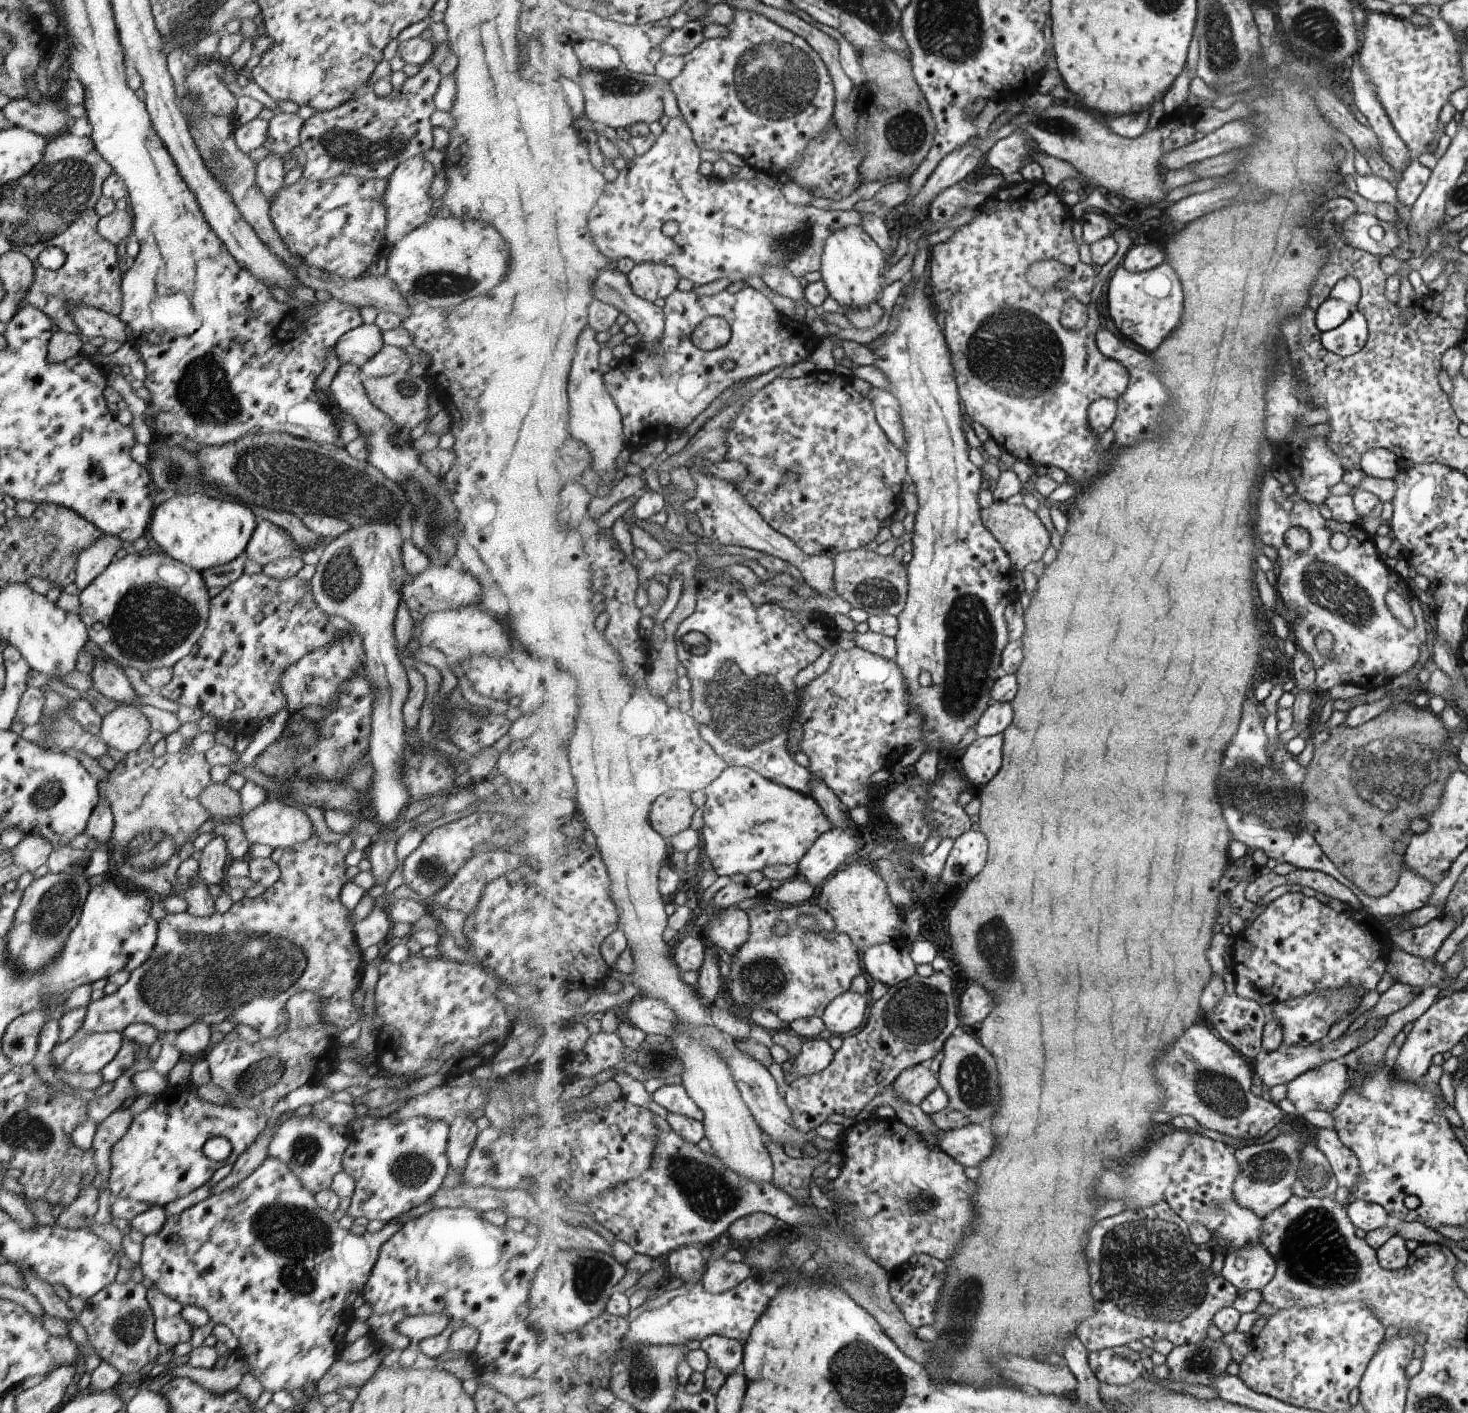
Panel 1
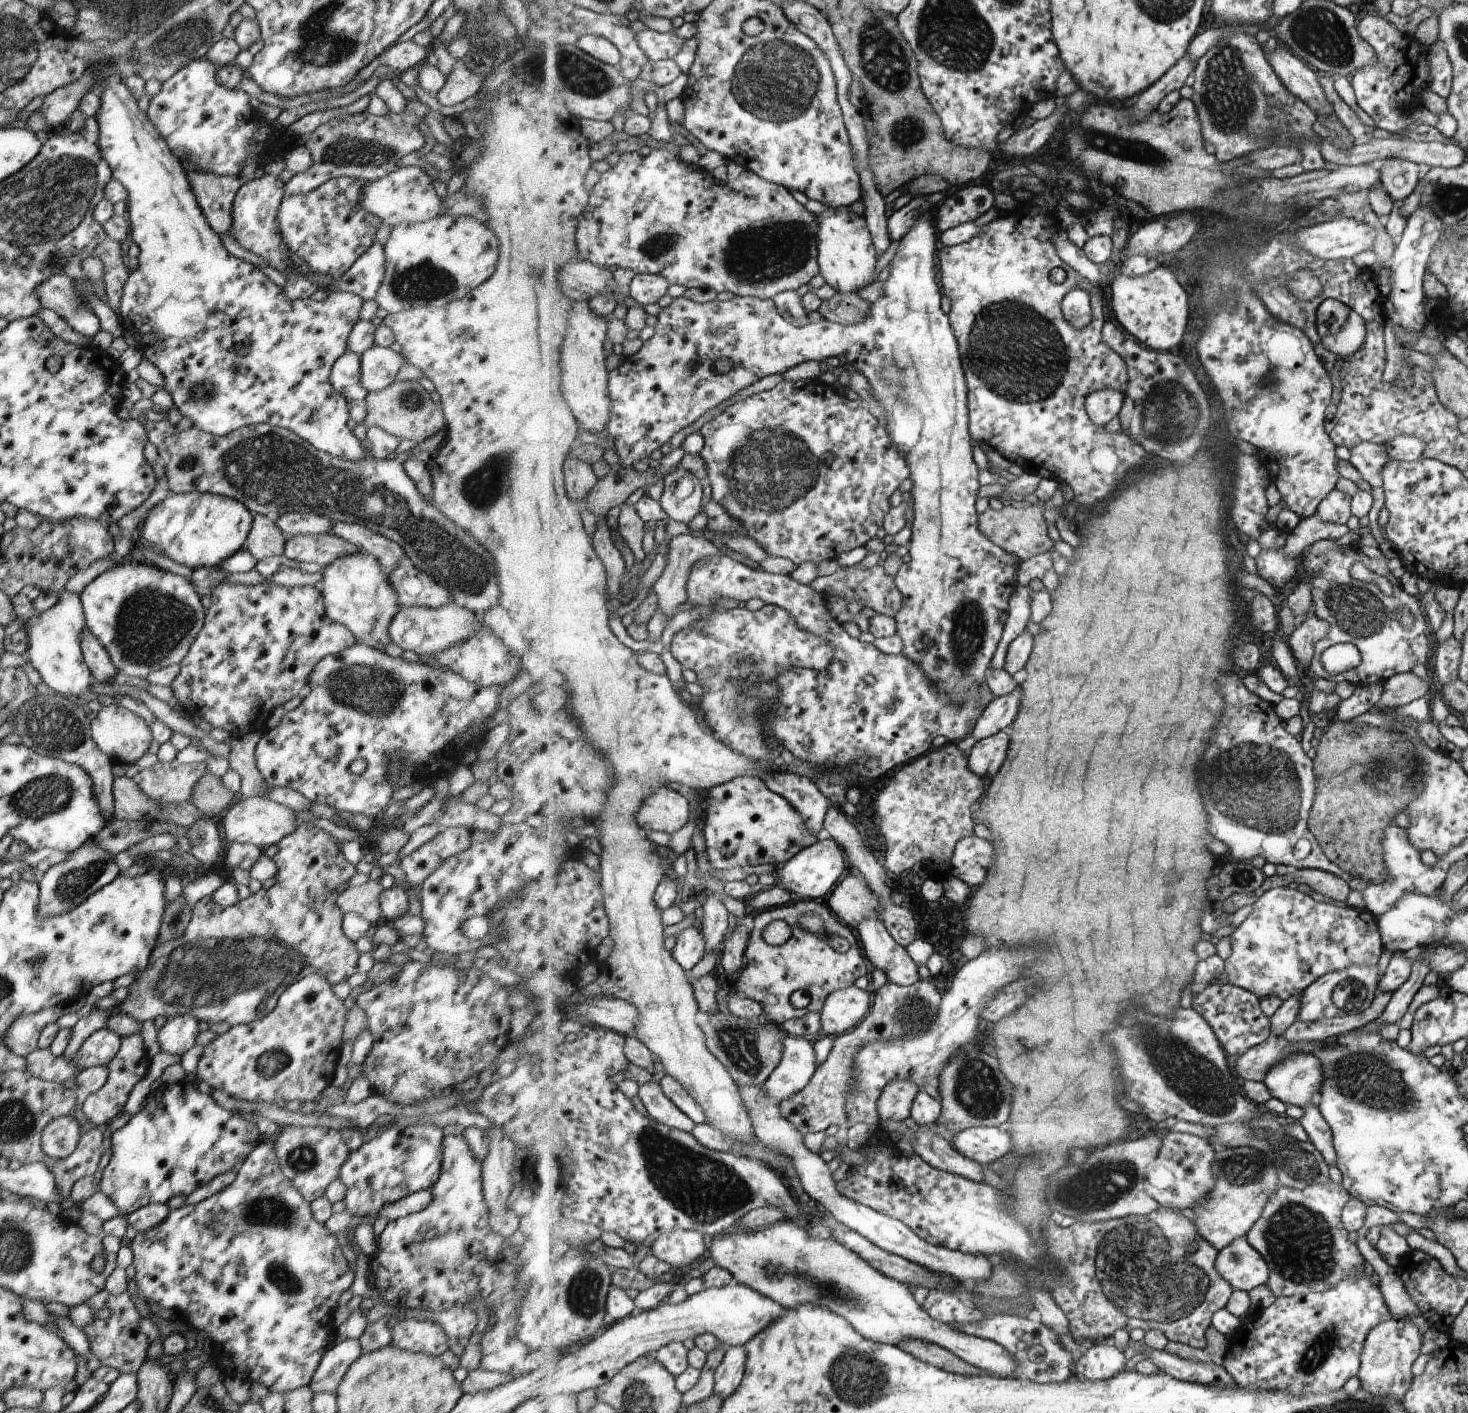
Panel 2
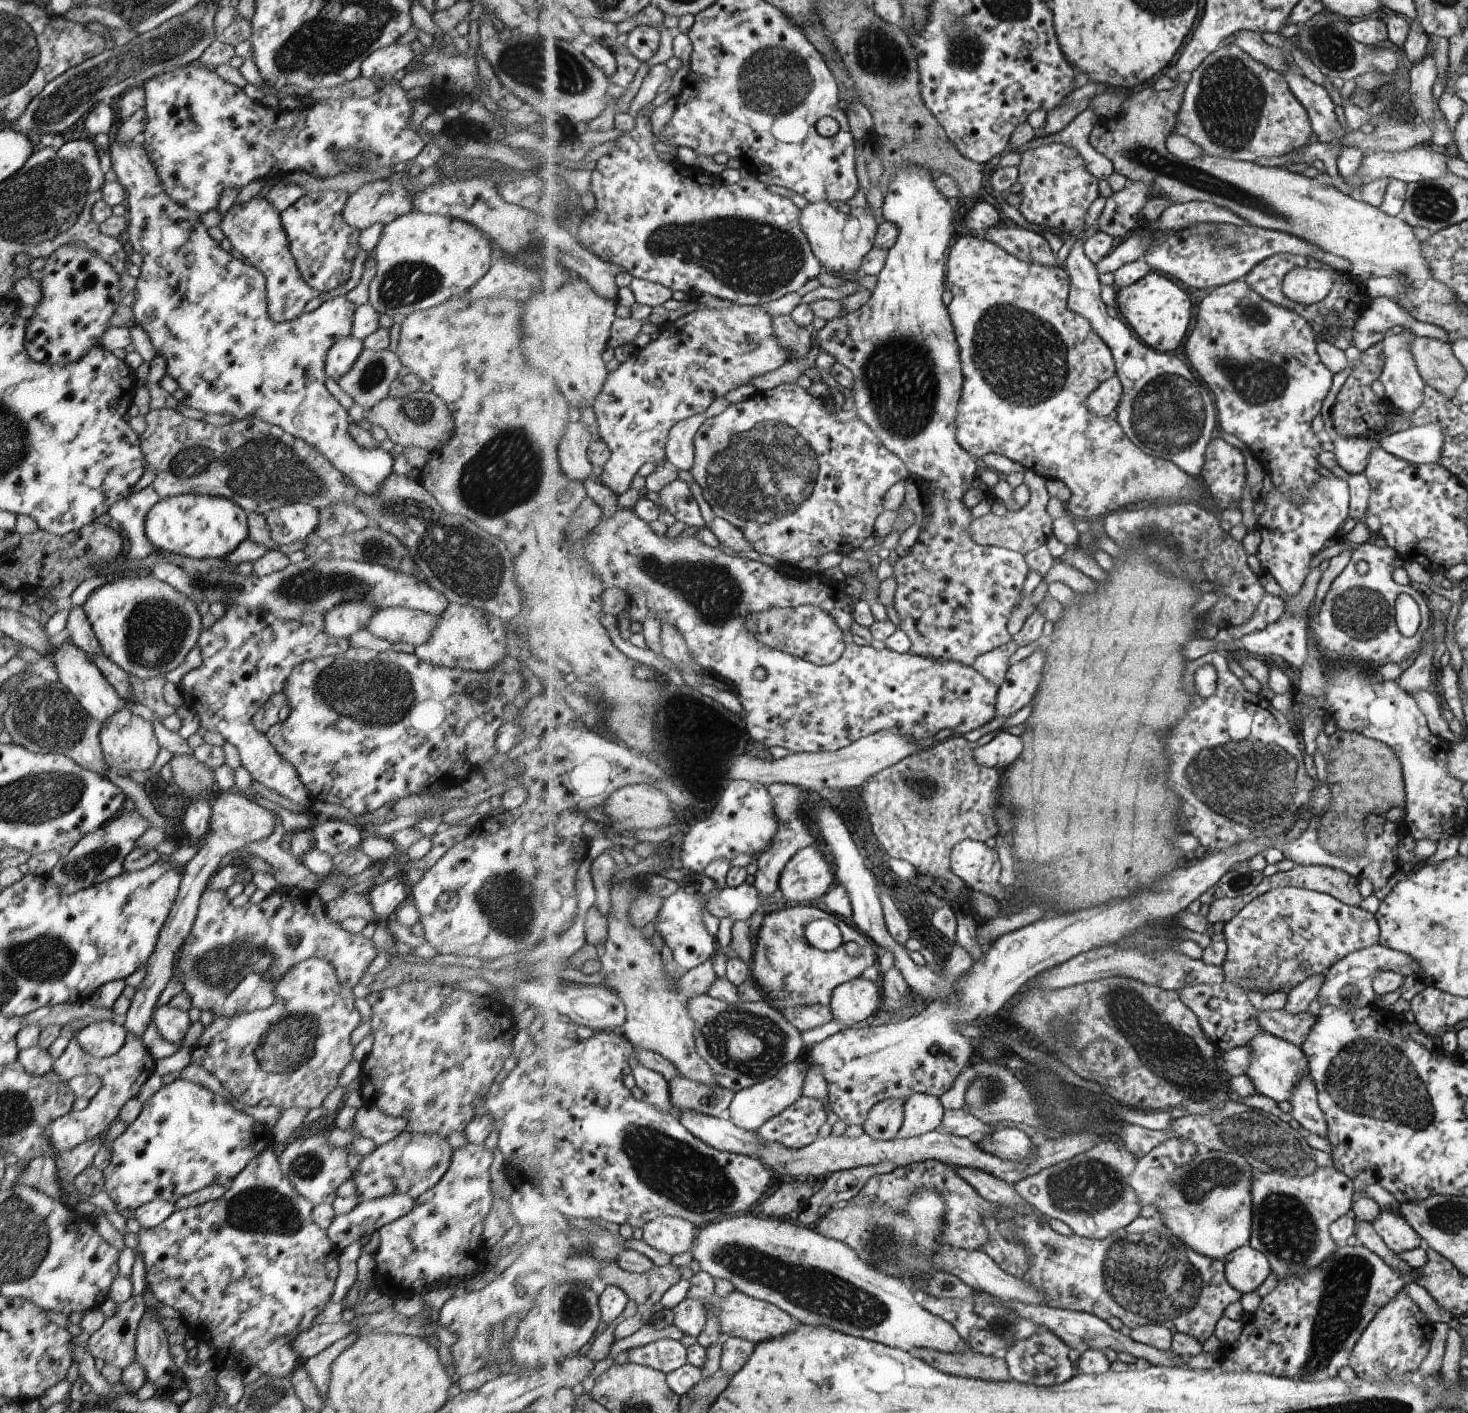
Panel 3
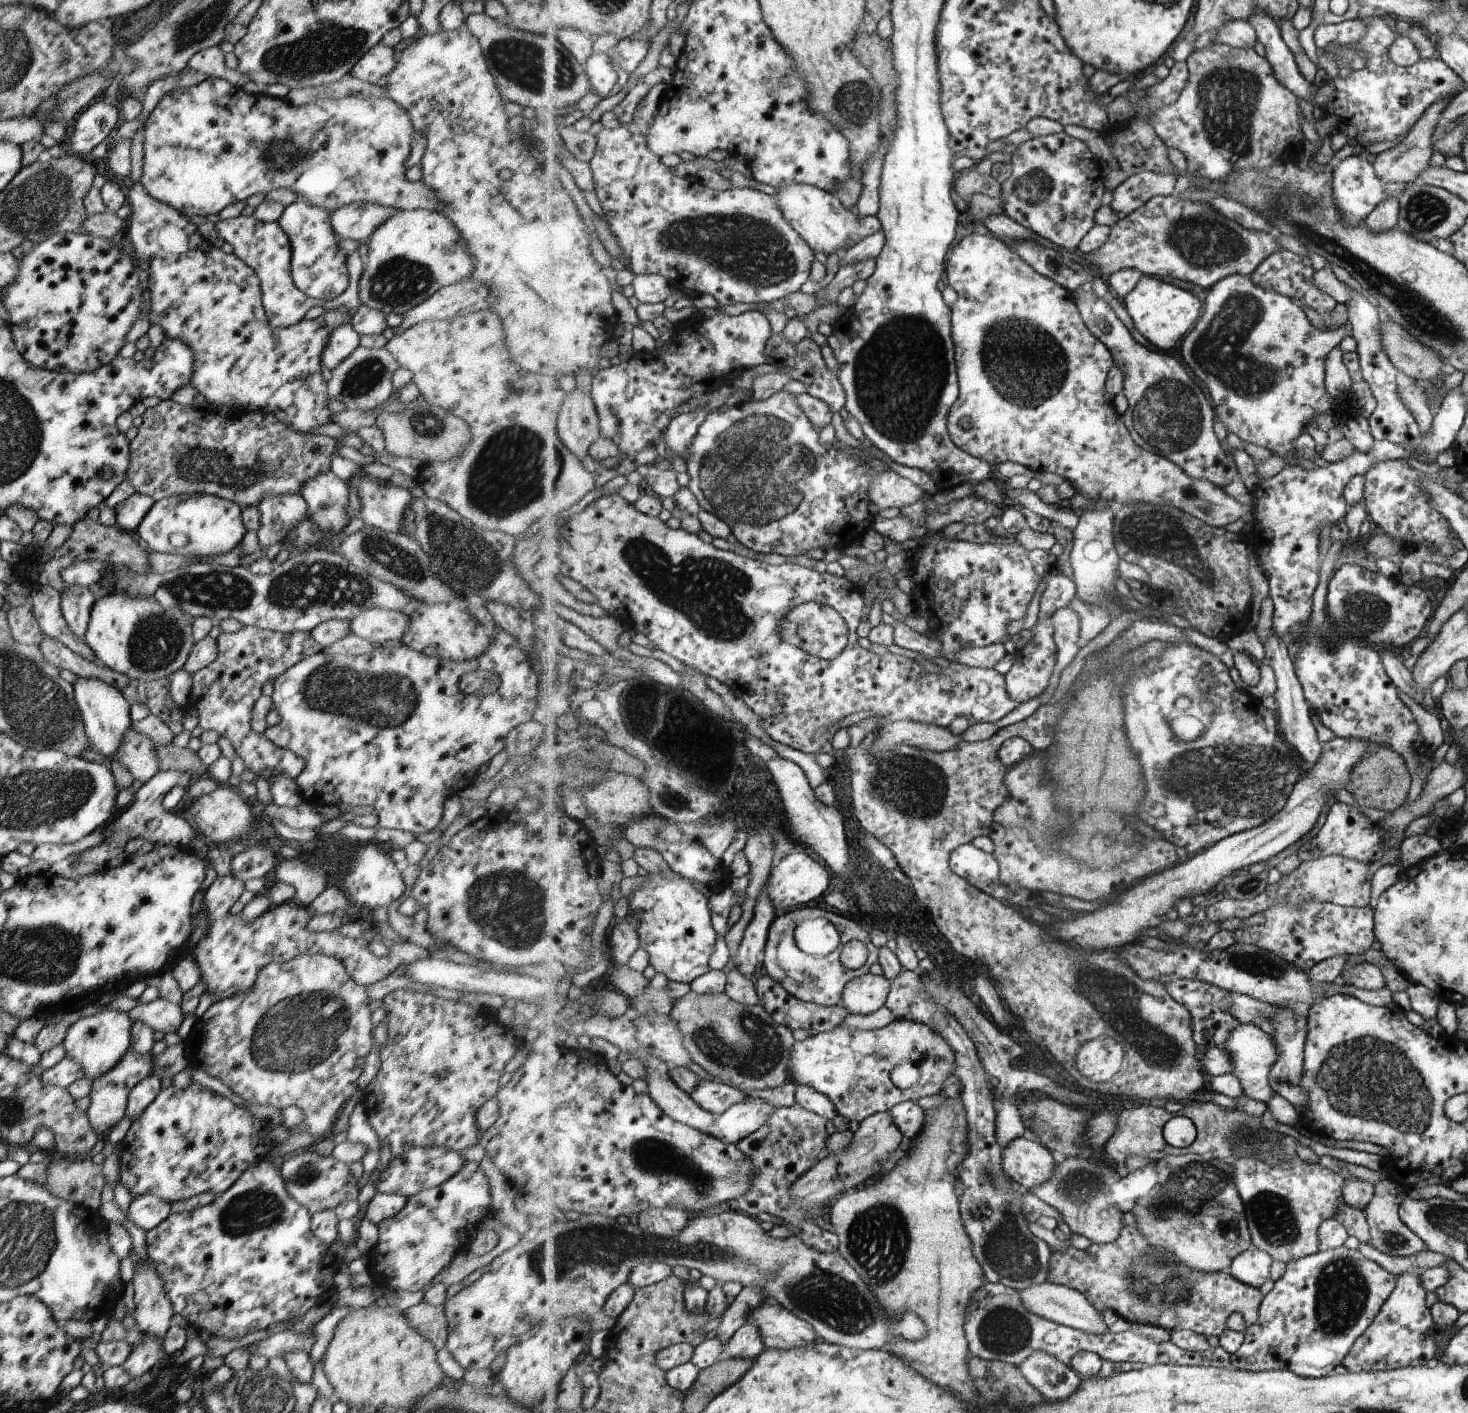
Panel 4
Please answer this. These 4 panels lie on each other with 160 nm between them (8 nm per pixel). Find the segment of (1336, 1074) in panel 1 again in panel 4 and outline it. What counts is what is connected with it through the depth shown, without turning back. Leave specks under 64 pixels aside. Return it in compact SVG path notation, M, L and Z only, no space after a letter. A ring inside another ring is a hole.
M1242 1023L1231 1031L1225 1048L1230 1052L1230 1058L1235 1063L1233 1074L1239 1077L1245 1094L1249 1098L1269 1102L1276 1094L1271 1083L1272 1068L1280 1057L1274 1036L1257 1025Z

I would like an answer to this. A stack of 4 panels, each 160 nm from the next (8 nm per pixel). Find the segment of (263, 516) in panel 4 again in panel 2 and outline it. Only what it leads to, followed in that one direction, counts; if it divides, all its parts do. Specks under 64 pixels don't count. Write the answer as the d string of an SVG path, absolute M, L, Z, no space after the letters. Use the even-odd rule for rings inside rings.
M285 513L273 519L285 538L296 534L329 533L333 528L333 522L325 515L315 513Z

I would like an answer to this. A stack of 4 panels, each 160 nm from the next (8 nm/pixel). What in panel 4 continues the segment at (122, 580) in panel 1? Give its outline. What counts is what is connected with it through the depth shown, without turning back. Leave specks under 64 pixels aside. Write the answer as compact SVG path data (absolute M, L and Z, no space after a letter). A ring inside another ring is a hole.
M111 592L93 601L83 639L99 664L129 678L154 681L182 668L194 645L192 621L179 608L165 610L151 595L132 597Z

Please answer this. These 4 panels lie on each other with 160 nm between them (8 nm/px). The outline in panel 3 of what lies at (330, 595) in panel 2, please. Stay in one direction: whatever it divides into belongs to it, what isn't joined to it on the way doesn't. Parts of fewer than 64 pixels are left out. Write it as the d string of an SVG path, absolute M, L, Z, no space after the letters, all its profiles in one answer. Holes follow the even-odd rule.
M341 602L339 606L329 610L323 615L323 632L329 638L348 638L351 634L365 629L369 616L373 616L376 610L357 604L357 602Z

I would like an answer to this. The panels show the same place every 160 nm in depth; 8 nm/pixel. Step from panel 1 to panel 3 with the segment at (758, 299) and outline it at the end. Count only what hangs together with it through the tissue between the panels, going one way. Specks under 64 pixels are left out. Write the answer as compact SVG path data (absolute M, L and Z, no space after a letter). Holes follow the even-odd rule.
M906 161L900 167L882 207L885 221L897 224L900 234L897 244L887 251L885 268L876 276L877 283L869 300L848 316L827 321L816 334L820 350L853 372L855 386L852 390L857 418L873 428L881 442L905 462L910 474L929 482L931 488L925 494L930 503L926 508L930 511L930 521L919 533L910 553L894 566L898 587L893 606L899 612L901 629L909 634L914 655L972 666L983 654L1012 645L1014 636L1009 632L1009 620L1021 602L1023 586L1032 568L1021 552L979 545L969 538L969 526L972 526L974 518L972 510L965 506L963 496L979 478L979 466L957 442L957 410L960 409L965 378L960 344L949 308L943 302L947 289L949 246L957 229L953 224L953 208L937 188L936 180L931 178L931 171L930 167L914 161ZM731 304L727 309L711 310L699 306L696 311L686 314L684 317L677 319L674 322L668 322L661 324L659 328L659 337L657 340L653 340L647 348L637 350L625 363L623 363L619 369L614 372L610 372L608 375L608 381L605 382L603 392L599 394L599 398L594 405L594 414L596 415L596 423L598 426L599 437L601 441L604 441L609 448L611 448L611 458L604 465L604 472L602 477L602 483L606 485L611 491L617 495L624 494L632 488L632 481L638 476L637 472L641 470L641 466L645 466L647 463L653 463L655 466L659 464L664 465L667 461L665 444L669 439L669 432L673 429L673 426L681 420L695 416L695 414L704 414L705 410L715 402L716 398L727 396L731 390L737 390L741 386L746 386L755 378L755 376L761 376L767 374L767 372L773 372L777 368L781 368L783 364L790 360L790 354L788 350L783 350L779 346L779 338L775 336L775 330L773 330L773 320L769 316L769 312L761 306L749 306Z

